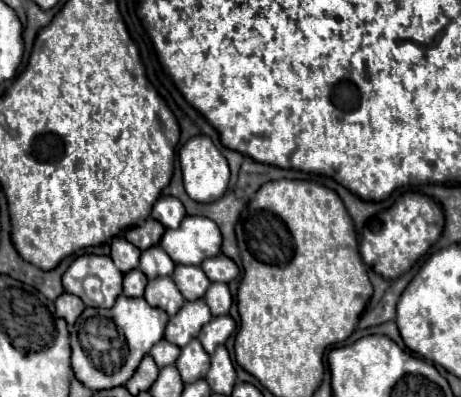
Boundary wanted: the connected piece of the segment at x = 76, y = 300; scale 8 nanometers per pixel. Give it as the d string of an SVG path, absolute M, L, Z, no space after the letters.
M62 293L56 301L54 301L54 305L56 305L56 311L58 311L58 315L62 315L62 319L66 319L66 323L68 325L74 325L74 321L78 319L78 315L84 311L84 301L80 299L80 297L76 297L76 295L72 295L72 293Z

